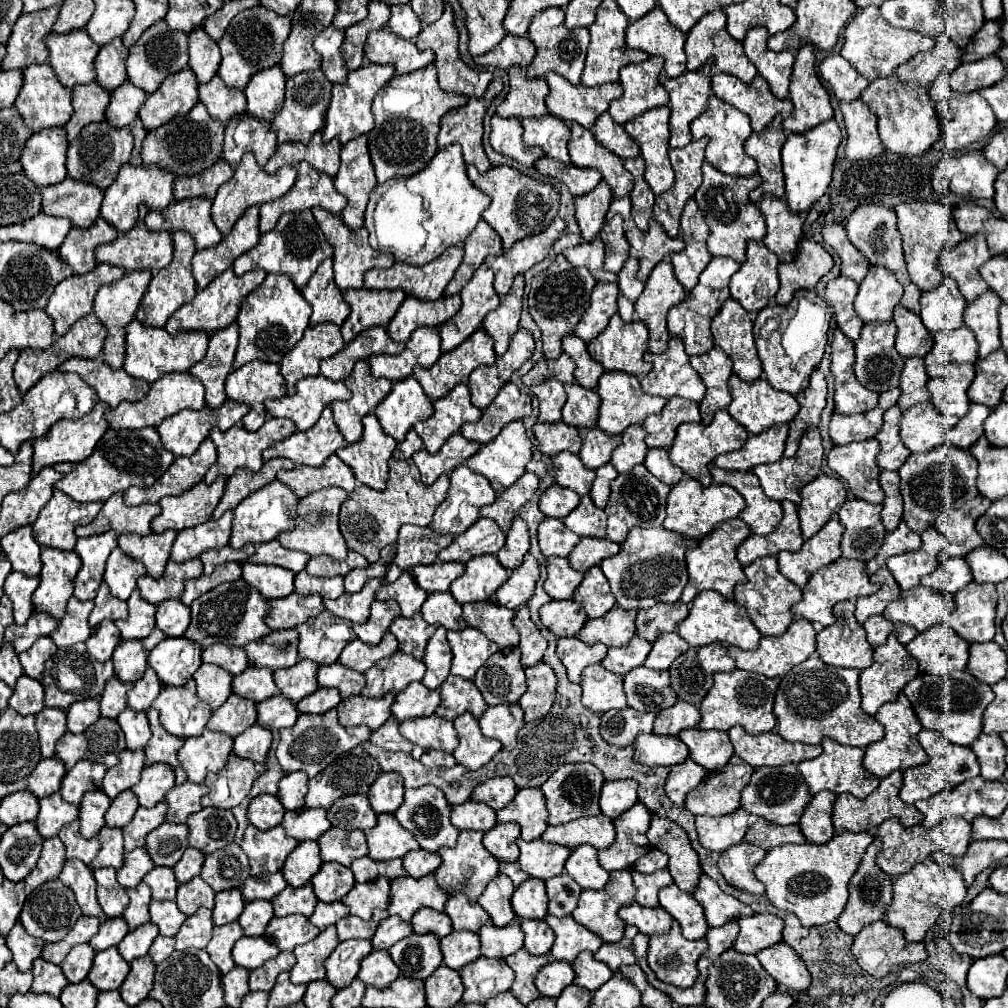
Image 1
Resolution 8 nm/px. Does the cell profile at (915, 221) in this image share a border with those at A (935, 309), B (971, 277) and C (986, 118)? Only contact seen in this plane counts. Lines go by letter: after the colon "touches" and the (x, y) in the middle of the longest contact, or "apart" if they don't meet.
A: touches (934, 288)
B: touches (940, 253)
C: apart

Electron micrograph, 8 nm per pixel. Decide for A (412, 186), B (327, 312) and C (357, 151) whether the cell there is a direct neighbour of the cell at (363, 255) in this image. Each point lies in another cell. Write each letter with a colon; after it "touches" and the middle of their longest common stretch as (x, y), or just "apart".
A: touches (378, 249)
B: touches (333, 277)
C: touches (347, 226)

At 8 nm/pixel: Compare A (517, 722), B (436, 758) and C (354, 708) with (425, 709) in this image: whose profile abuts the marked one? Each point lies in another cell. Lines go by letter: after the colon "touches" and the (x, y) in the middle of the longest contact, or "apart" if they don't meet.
A: apart
B: apart
C: touches (390, 706)

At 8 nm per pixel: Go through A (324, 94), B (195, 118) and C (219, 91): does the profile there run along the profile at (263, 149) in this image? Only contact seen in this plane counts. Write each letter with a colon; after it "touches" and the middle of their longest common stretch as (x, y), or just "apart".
A: touches (275, 134)
B: touches (223, 141)
C: touches (234, 117)

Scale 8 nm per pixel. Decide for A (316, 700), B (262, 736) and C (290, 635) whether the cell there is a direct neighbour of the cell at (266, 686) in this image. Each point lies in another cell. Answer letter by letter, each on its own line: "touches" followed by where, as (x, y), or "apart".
A: apart
B: apart
C: touches (261, 667)

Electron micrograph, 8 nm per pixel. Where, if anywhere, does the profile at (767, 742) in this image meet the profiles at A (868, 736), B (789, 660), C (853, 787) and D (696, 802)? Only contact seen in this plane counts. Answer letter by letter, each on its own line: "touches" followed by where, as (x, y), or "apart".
A: touches (794, 741)
B: apart
C: touches (812, 758)
D: touches (743, 760)

